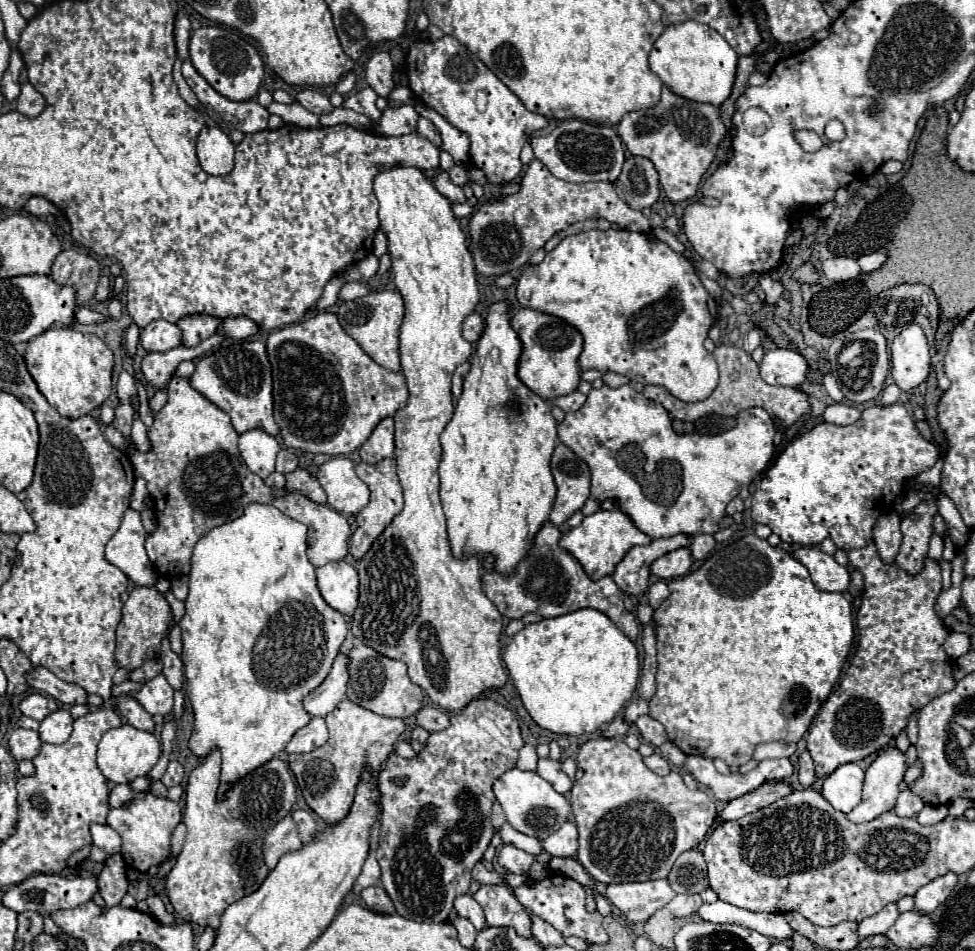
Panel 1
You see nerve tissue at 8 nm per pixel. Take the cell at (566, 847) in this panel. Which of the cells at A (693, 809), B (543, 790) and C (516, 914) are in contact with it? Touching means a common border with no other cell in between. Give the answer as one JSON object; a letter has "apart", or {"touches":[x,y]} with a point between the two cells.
{"A":{"touches":[578,836]},"B":{"touches":[555,830]},"C":"apart"}

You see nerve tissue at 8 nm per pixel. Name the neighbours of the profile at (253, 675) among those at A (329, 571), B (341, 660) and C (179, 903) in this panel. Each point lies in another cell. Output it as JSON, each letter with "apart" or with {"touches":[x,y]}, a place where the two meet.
{"A":{"touches":[324,599]},"B":{"touches":[316,687]},"C":{"touches":[237,780]}}

